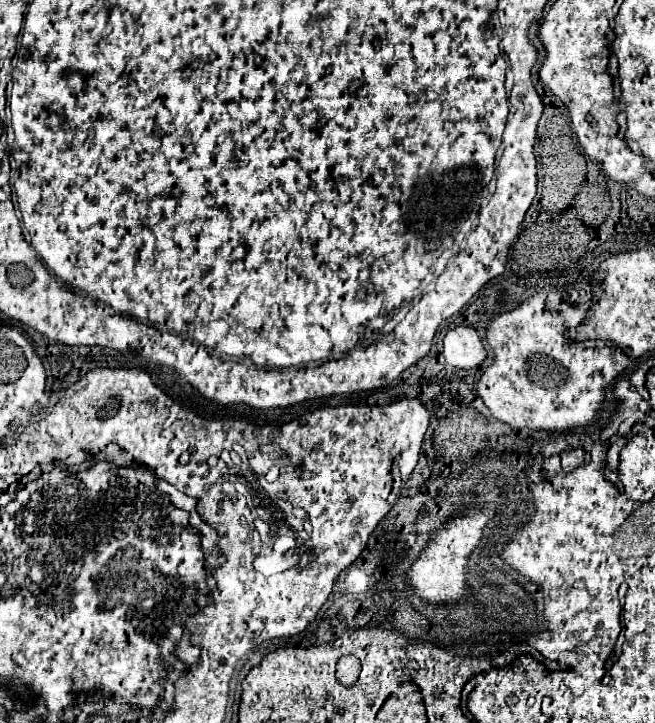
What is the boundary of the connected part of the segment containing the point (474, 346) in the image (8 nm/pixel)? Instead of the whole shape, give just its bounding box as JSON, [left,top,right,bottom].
[443,327,487,369]

